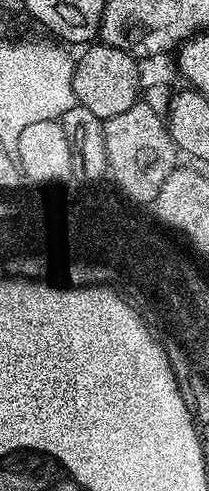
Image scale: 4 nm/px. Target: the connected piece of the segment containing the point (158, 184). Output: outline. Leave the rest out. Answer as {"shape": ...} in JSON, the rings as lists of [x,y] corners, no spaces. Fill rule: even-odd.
{"shape":[[[138,101],[124,113],[104,120],[104,125],[109,167],[135,201],[152,204],[159,197],[159,189],[163,189],[167,177],[179,166],[179,152],[169,135],[166,120],[151,109],[148,101]]]}

